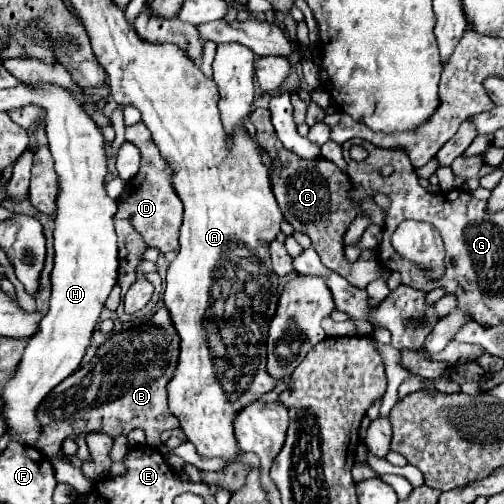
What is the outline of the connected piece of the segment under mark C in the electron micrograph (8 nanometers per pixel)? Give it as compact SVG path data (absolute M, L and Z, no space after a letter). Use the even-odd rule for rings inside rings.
M254 110L250 120L256 128L258 142L266 148L268 156L272 158L272 188L284 218L294 226L294 230L308 234L312 238L314 250L320 254L322 264L338 272L352 286L366 288L368 282L380 278L380 264L377 261L358 259L354 264L350 264L344 256L344 232L348 230L352 218L358 214L358 206L350 200L352 180L346 174L342 174L334 162L322 156L314 160L302 160L296 158L292 152L284 150L270 122L270 110Z

